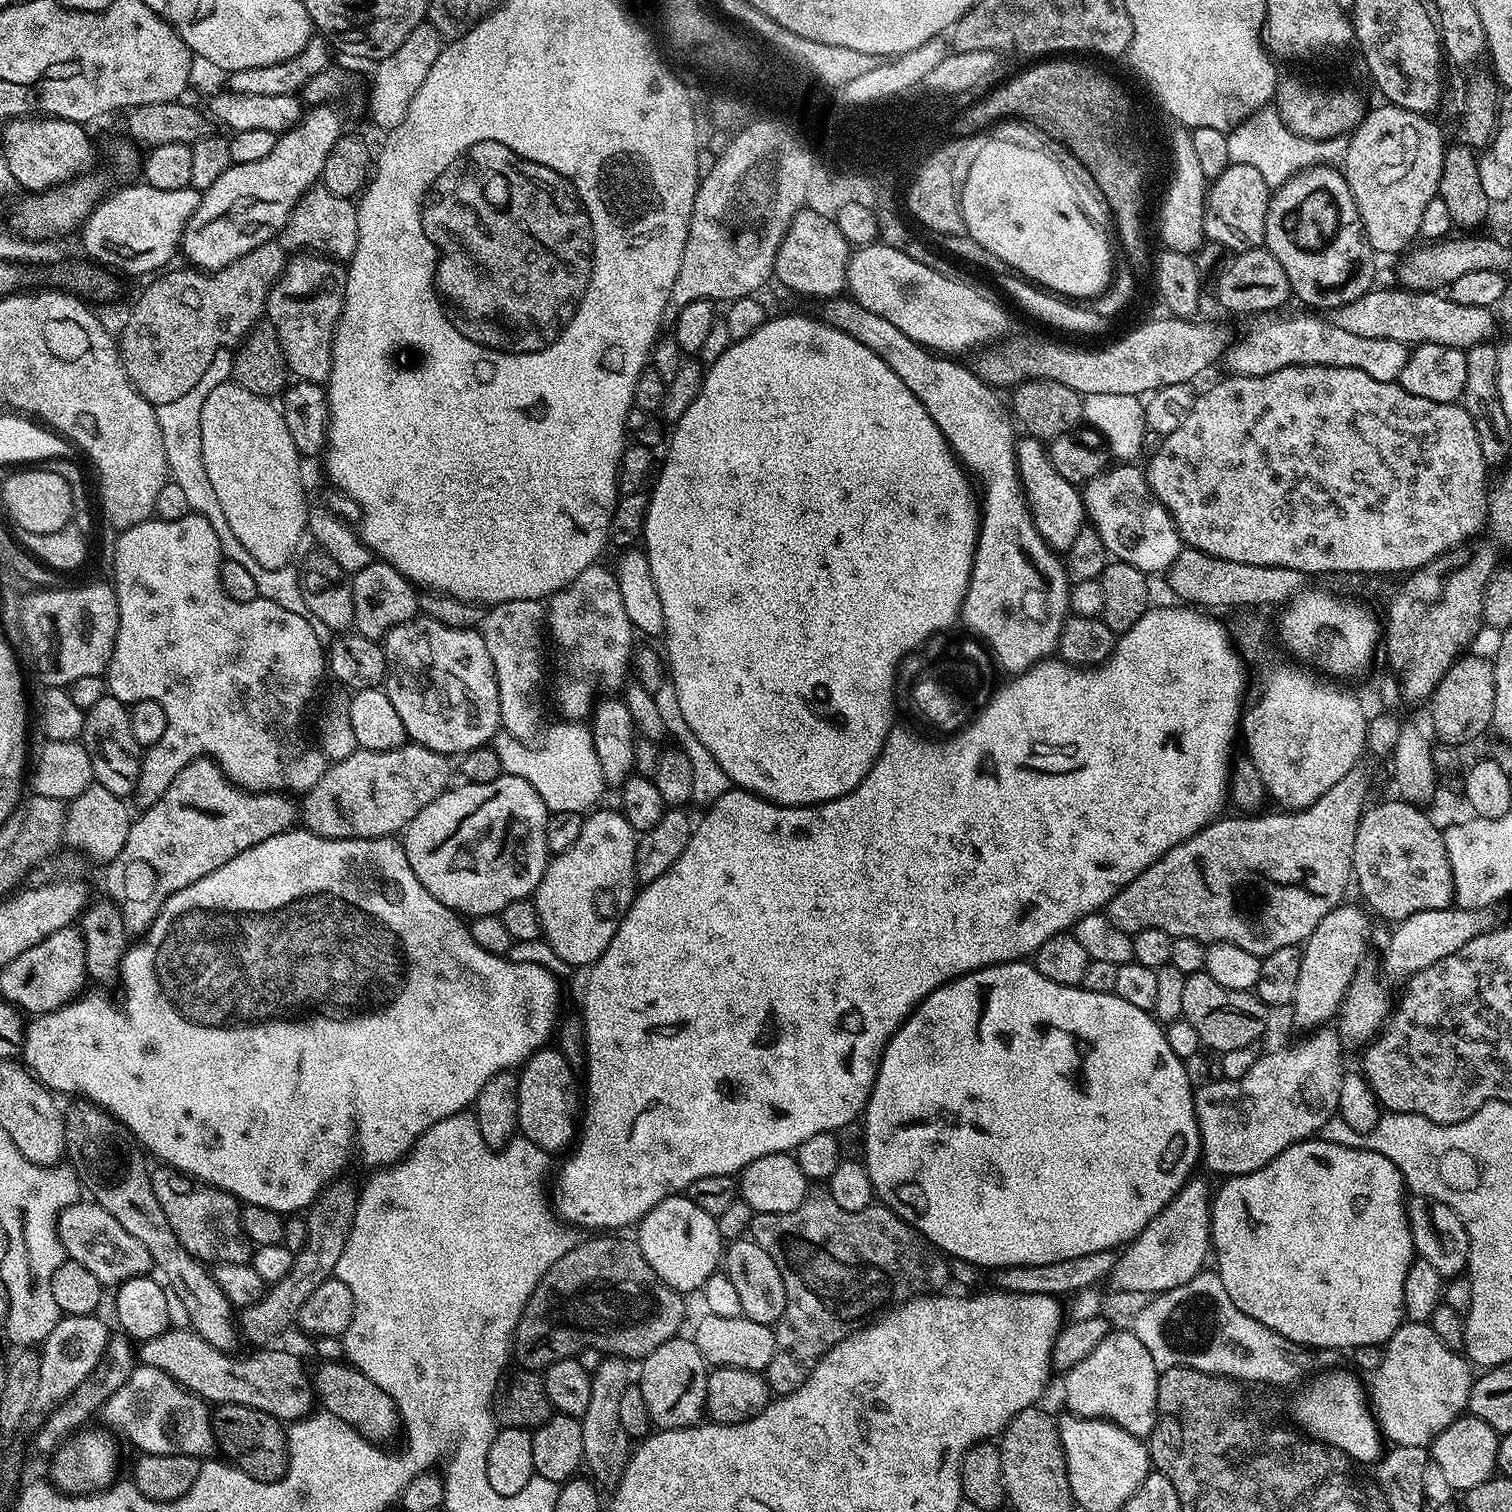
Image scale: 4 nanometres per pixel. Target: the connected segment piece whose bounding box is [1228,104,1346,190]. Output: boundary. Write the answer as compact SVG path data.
M1267 104L1232 129L1228 135L1228 145L1229 163L1254 166L1261 172L1269 189L1275 190L1302 169L1311 168L1315 164L1339 161L1344 155L1346 142L1343 137L1314 140L1295 135L1282 122L1280 112L1273 105Z

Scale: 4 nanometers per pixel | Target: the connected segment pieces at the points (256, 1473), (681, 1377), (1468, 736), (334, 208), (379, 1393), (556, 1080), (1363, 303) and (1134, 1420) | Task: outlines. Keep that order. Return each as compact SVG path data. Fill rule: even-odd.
M237 1404L217 1405L211 1411L211 1430L217 1449L233 1467L255 1481L276 1482L284 1477L289 1464L287 1431L281 1421L253 1407Z
M677 1334L671 1340L662 1342L662 1346L643 1357L640 1366L638 1386L646 1401L646 1410L657 1429L691 1428L705 1415L706 1382L710 1368L702 1354L698 1354L698 1346L691 1338Z
M1465 654L1450 666L1450 670L1438 682L1430 701L1430 709L1434 718L1435 739L1441 745L1463 746L1467 740L1476 740L1484 731L1492 728L1494 718L1494 672L1496 665L1491 659L1484 656Z
M313 186L293 206L286 226L280 231L278 242L285 250L307 250L326 256L329 260L347 262L352 259L358 244L356 204L349 197L330 194L330 190L323 186Z
M325 1360L318 1363L314 1368L312 1376L312 1386L315 1399L319 1407L330 1415L344 1420L354 1430L373 1442L388 1442L392 1435L399 1433L402 1428L400 1411L396 1408L396 1403L382 1390L382 1386L374 1386L366 1374L362 1374L351 1364L339 1360Z
M559 1047L539 1048L529 1060L524 1061L518 1075L519 1135L525 1136L549 1154L571 1149L582 1120L582 1096L578 1091L577 1073L568 1065Z
M1393 286L1393 288L1373 287L1372 291L1362 294L1362 298L1356 298L1341 308L1333 308L1327 313L1326 318L1349 334L1355 334L1362 338L1390 338L1390 342L1402 342L1409 346L1418 344L1437 344L1438 346L1454 346L1455 348L1469 349L1475 344L1486 344L1493 339L1491 337L1498 327L1497 313L1490 308L1478 306L1462 306L1452 300L1451 295L1441 294L1439 291L1410 292L1407 288Z
M1132 1330L1109 1331L1108 1336L1102 1338L1082 1362L1078 1362L1078 1366L1063 1373L1067 1411L1091 1420L1109 1420L1130 1434L1147 1438L1156 1421L1159 1377L1160 1372L1156 1370L1149 1351Z

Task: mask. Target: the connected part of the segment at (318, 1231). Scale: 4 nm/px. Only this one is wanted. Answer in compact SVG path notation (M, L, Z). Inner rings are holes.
M333 1182L320 1191L316 1202L306 1209L306 1242L302 1250L298 1250L292 1257L290 1270L286 1270L278 1283L271 1285L250 1306L239 1309L238 1324L241 1335L257 1344L265 1343L266 1338L282 1331L291 1321L299 1317L300 1308L322 1286L322 1282L333 1279L338 1258L342 1258L342 1246L346 1246L346 1238L350 1234L350 1226L354 1222L356 1213L357 1189L348 1184Z

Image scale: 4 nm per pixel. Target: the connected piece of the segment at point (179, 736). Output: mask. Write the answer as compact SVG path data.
M189 514L182 518L173 520L161 520L159 518L149 518L138 522L134 526L123 529L116 540L116 549L112 552L112 576L116 590L116 601L118 602L118 634L114 642L112 657L108 663L106 673L106 688L112 694L125 694L124 692L140 692L143 699L153 700L166 710L166 730L162 733L162 738L154 742L152 748L143 753L140 761L140 778L136 782L134 800L140 803L141 809L154 806L162 794L178 778L182 766L186 766L192 760L201 758L211 758L216 761L224 775L232 784L244 788L247 792L283 792L285 794L303 794L308 792L316 785L318 778L329 766L329 759L322 753L315 743L312 744L300 733L300 723L304 720L304 711L308 708L308 703L312 700L312 695L316 692L316 687L320 684L320 679L326 676L326 648L314 634L310 626L308 616L293 614L290 610L282 610L269 600L256 599L254 602L234 602L222 590L220 581L220 562L222 553L217 525L211 524L209 517L204 514Z

